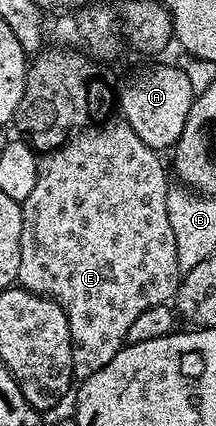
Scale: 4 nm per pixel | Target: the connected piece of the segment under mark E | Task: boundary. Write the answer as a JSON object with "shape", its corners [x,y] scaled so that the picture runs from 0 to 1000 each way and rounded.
{"shape":[[[546,289],[486,291],[472,300],[398,298],[324,319],[287,347],[204,359],[171,378],[162,437],[144,444],[144,455],[125,455],[125,465],[93,472],[106,549],[97,552],[79,667],[134,685],[157,685],[171,695],[213,695],[222,704],[250,704],[292,728],[292,737],[310,737],[310,756],[338,796],[338,890],[356,897],[421,887],[421,878],[458,878],[458,869],[477,869],[477,859],[495,859],[495,850],[514,850],[514,840],[532,840],[542,824],[574,817],[588,805],[579,796],[588,775],[606,775],[625,746],[644,746],[644,737],[662,737],[662,728],[699,728],[699,718],[782,714],[815,697],[819,676],[838,667],[847,646],[829,624],[829,601],[815,596],[810,547],[773,507],[773,460],[792,425],[764,415],[769,378],[759,385],[741,376],[750,369],[736,357],[699,343],[681,343],[597,291]]]}

